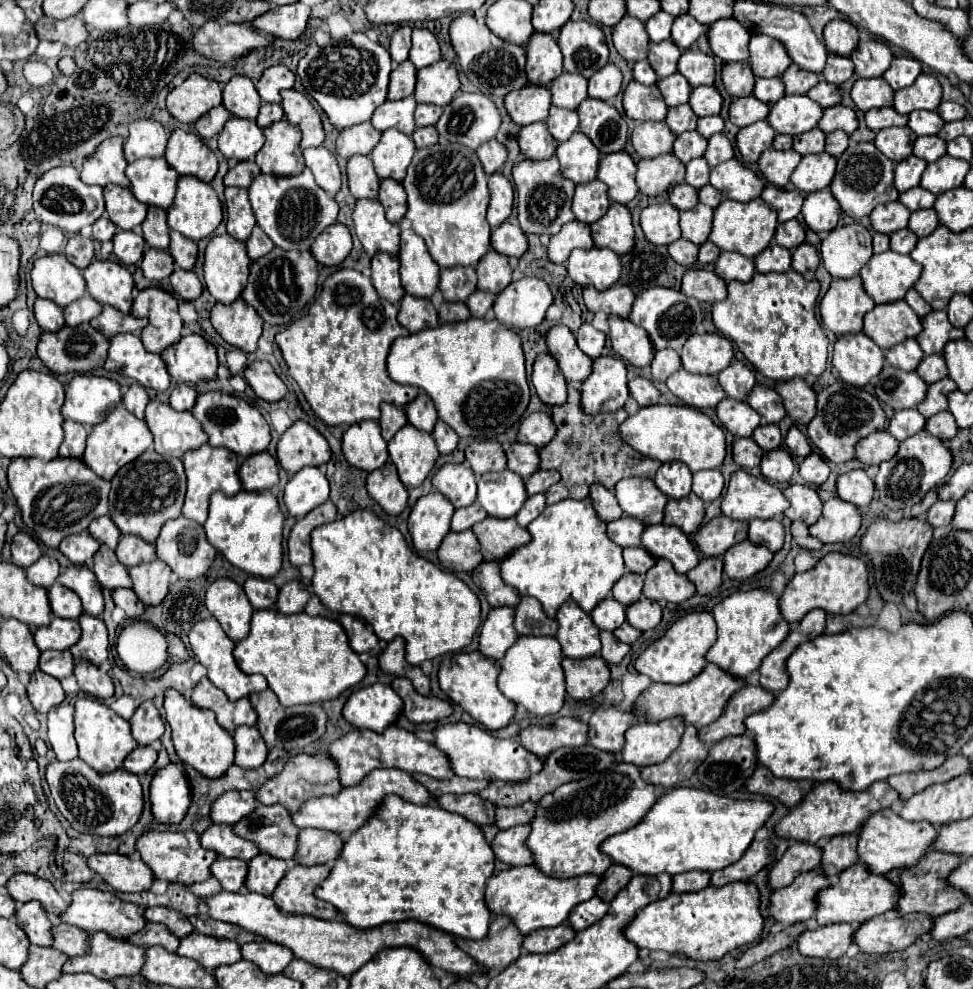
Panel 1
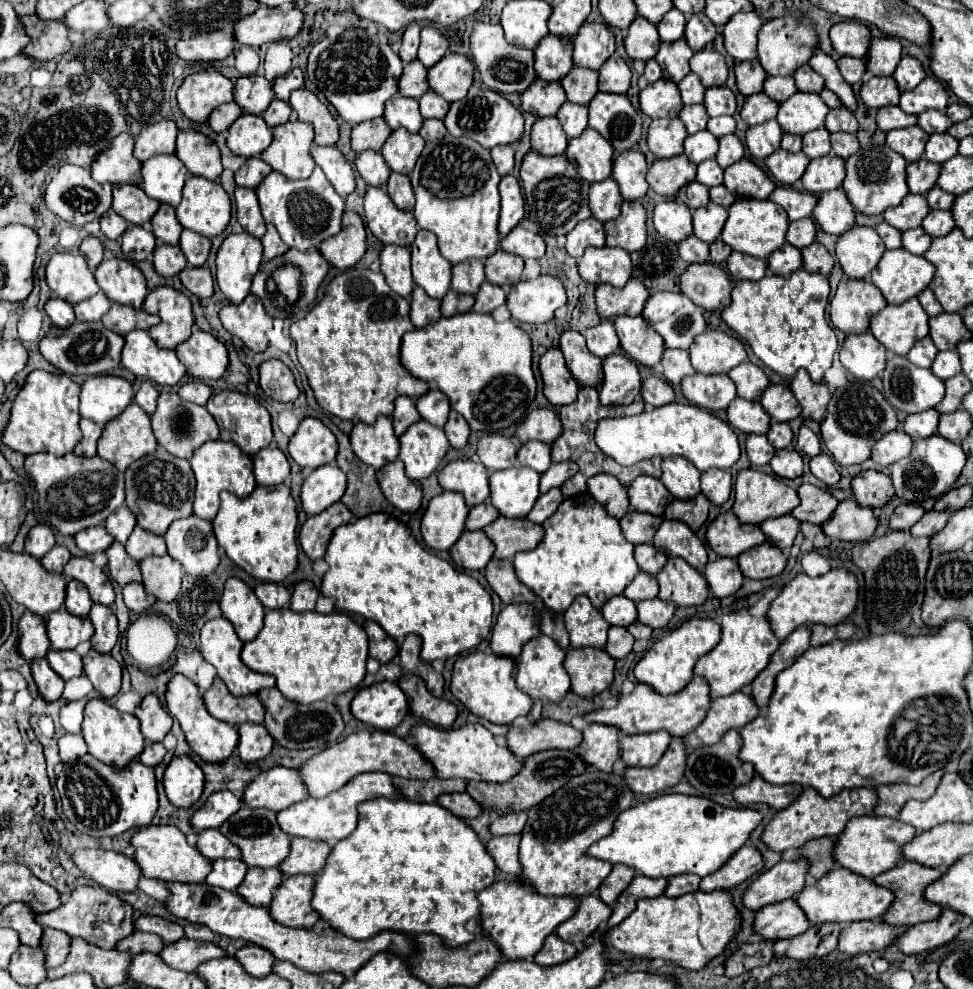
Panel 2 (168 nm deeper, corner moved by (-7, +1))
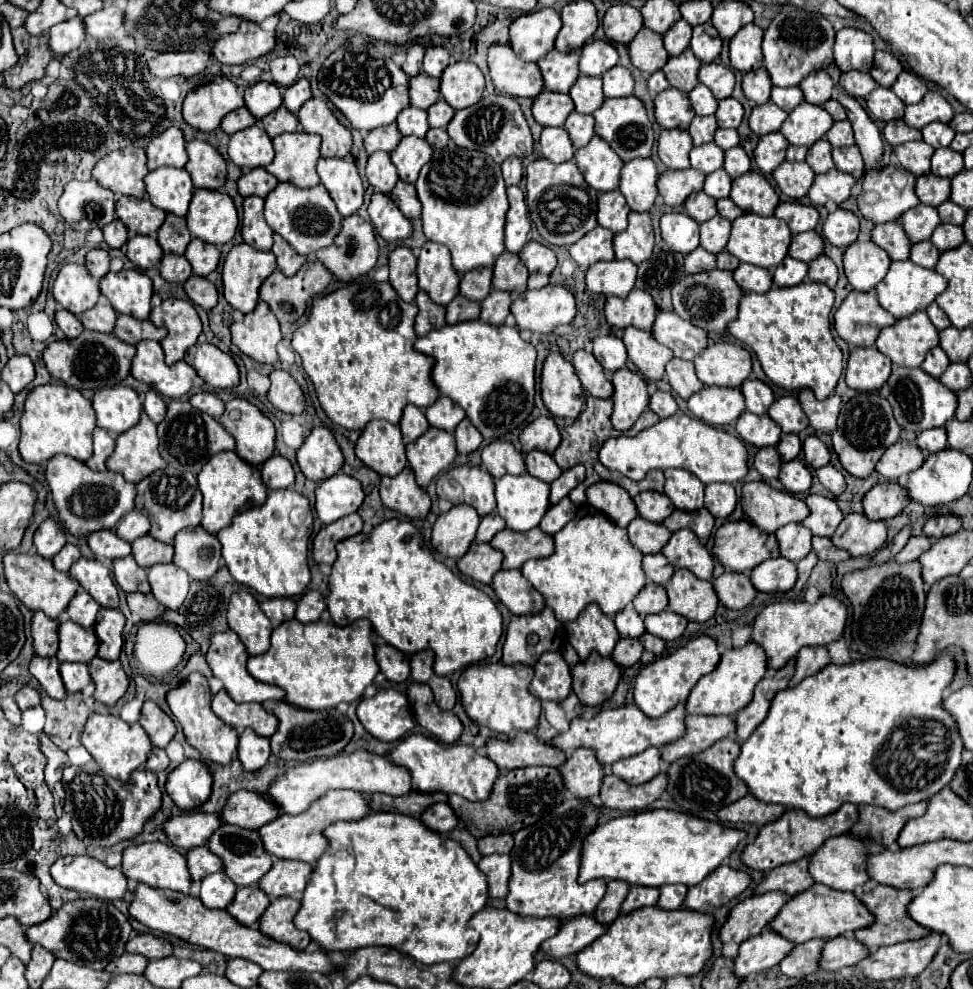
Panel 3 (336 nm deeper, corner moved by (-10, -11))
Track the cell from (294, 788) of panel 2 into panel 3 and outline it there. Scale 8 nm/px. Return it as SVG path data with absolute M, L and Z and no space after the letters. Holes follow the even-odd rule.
M238 790L228 796L224 808L220 810L220 820L238 828L256 830L268 824L268 820L274 820L278 814L280 810L276 808L276 804L266 800L262 794Z

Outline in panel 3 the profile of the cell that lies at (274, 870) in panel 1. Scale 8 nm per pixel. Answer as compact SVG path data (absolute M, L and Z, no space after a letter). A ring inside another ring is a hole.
M248 886L236 892L234 900L226 906L226 912L244 926L256 926L256 920L262 916L268 904L270 898L264 896L264 892L260 892L256 886Z

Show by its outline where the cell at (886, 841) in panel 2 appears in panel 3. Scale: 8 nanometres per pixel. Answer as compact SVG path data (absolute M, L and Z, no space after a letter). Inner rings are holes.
M848 836L828 838L818 850L810 854L808 872L814 882L834 890L854 890L868 882L866 856L872 848L848 840Z

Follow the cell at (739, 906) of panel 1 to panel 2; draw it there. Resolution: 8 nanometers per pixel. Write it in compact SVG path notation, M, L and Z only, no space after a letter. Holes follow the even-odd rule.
M729 890L691 892L679 898L657 896L639 900L637 908L617 926L605 932L605 944L619 952L639 958L673 960L687 970L705 968L715 956L723 954L729 942L741 932L741 914Z

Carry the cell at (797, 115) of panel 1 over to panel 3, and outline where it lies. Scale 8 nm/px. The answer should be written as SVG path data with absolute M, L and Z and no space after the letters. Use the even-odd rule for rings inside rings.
M802 102L788 114L780 132L792 146L812 146L816 140L826 136L832 124L834 120L824 110L824 106Z

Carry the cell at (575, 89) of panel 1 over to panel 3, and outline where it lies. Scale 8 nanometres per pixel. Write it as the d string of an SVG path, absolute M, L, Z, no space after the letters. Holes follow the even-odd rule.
M580 76L570 90L570 98L574 100L574 106L580 114L592 114L594 110L598 110L602 106L602 102L598 102L598 96L604 100L602 78Z

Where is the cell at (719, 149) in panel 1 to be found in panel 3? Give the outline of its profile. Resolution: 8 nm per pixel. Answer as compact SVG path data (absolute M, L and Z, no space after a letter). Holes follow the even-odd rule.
M736 146L732 150L726 150L726 160L724 160L724 170L732 176L732 178L738 178L740 174L748 172L750 170L750 158L748 154Z

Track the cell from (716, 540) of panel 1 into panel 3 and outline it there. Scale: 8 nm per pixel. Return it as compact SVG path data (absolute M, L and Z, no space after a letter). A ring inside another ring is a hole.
M728 520L714 534L714 556L726 570L750 574L760 562L778 558L780 552L774 534L760 532L748 520Z

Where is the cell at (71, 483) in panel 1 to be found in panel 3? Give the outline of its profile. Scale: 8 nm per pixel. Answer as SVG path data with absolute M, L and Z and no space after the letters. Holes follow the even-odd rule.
M58 454L52 460L48 460L46 480L52 490L52 498L60 514L60 520L72 536L88 536L96 530L114 528L118 520L134 508L136 498L134 484L126 482L120 474L110 470L106 472L90 470L82 460L76 460L72 456Z

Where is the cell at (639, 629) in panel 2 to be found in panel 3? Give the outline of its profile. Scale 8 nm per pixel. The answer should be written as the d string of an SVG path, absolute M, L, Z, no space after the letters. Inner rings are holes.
M646 632L644 636L640 636L640 642L644 644L646 650L654 652L656 656L660 656L660 654L666 650L666 642L660 640L660 638L656 638L656 636L652 636L652 634L648 634L648 632Z

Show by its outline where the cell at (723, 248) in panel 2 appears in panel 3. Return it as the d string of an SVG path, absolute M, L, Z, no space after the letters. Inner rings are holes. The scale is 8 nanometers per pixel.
M722 250L718 254L718 268L720 270L730 270L732 272L738 264L740 264L740 260L736 260L736 256L732 256L728 250Z

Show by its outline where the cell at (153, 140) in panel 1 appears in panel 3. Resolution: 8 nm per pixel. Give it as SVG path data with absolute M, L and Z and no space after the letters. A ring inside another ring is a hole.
M168 128L160 136L156 136L148 148L148 168L156 170L160 166L174 166L174 168L184 168L188 162L188 154L184 148L184 136L178 128Z

